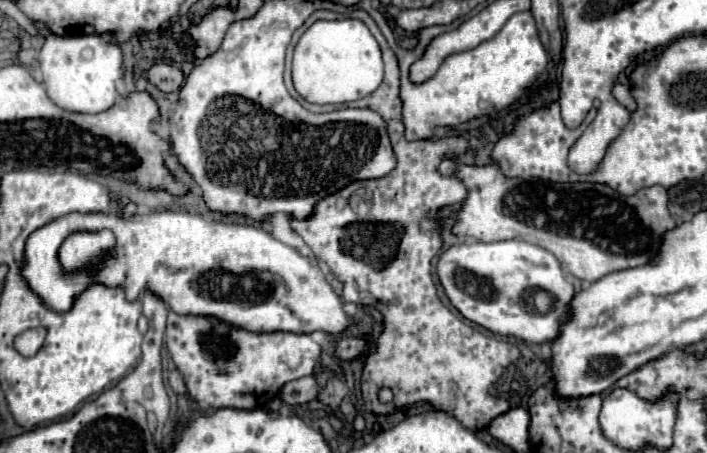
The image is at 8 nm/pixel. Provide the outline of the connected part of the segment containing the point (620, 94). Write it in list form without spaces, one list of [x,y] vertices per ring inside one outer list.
[[[617,84],[615,88],[613,88],[613,96],[629,110],[629,112],[635,112],[635,108],[637,108],[637,104],[635,104],[635,98],[631,96],[631,92],[629,92],[629,88],[627,86],[623,86],[623,84]]]

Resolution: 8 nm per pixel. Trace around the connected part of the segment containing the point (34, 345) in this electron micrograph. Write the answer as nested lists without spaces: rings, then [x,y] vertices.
[[[43,326],[23,332],[21,336],[17,336],[17,350],[25,352],[25,356],[33,356],[43,346],[45,336],[47,336],[47,328],[43,328]]]

